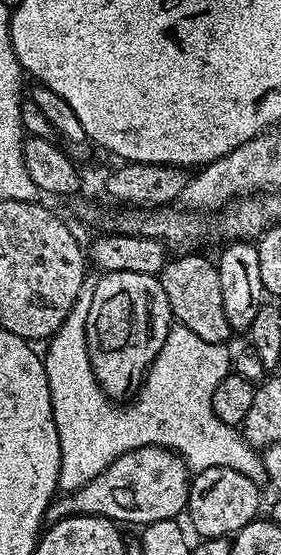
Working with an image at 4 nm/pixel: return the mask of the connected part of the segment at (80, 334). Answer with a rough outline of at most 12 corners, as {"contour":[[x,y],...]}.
{"contour":[[80,306],[48,340],[58,488],[95,481],[123,453],[166,447],[190,472],[221,443],[231,351],[170,327],[124,404],[89,363]]}

